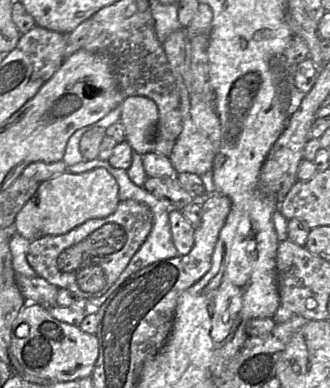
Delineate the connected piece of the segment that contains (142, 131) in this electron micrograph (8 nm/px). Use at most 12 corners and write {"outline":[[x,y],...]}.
{"outline":[[145,96],[126,97],[120,123],[141,155],[154,149],[158,107]]}

